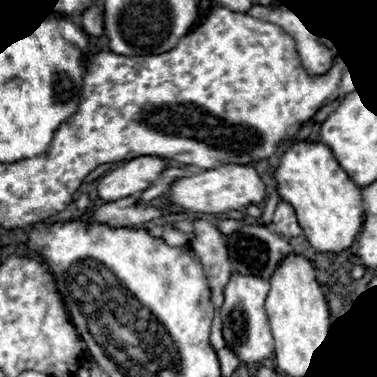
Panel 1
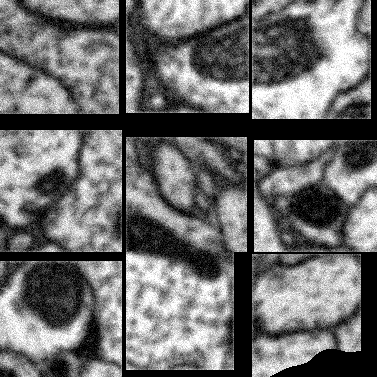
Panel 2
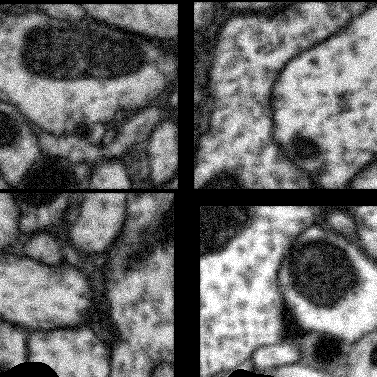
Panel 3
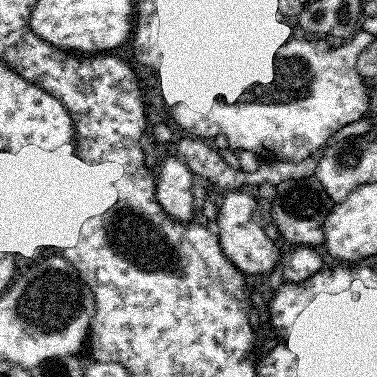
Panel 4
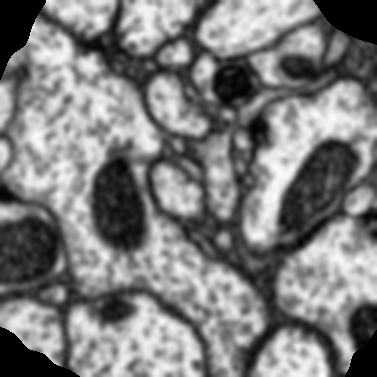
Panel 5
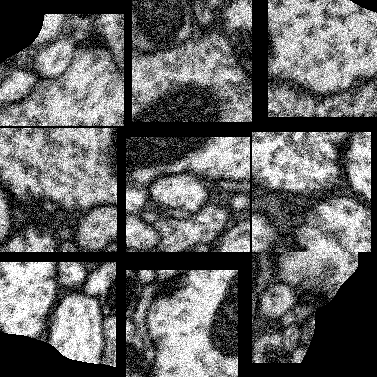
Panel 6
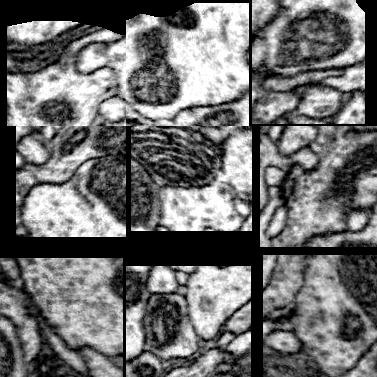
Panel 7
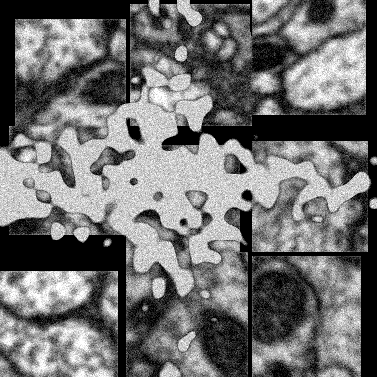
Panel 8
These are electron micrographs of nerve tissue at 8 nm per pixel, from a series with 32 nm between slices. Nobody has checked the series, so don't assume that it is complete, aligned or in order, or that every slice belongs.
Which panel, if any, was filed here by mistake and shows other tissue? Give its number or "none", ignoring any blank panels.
7

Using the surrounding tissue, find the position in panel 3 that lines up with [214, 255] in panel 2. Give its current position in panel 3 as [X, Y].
[125, 252]

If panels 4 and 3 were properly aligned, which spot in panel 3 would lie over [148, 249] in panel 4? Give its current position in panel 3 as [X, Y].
[216, 226]

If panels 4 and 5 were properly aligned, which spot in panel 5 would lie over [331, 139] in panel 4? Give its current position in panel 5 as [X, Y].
[305, 92]

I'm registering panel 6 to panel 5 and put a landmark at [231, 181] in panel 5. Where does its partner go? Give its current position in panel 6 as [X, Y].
[202, 236]

